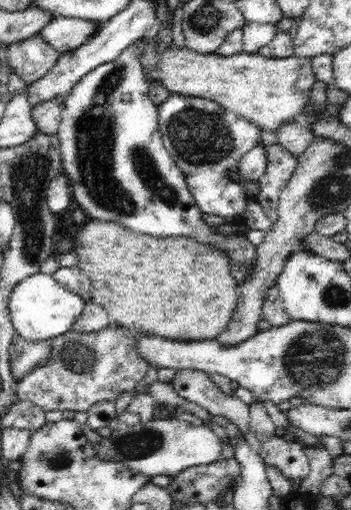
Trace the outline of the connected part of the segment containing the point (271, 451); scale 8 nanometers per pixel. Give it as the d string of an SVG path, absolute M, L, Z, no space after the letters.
M274 434L261 442L259 455L266 466L276 466L290 483L298 482L301 485L310 472L310 457L302 446L302 442L288 442Z

